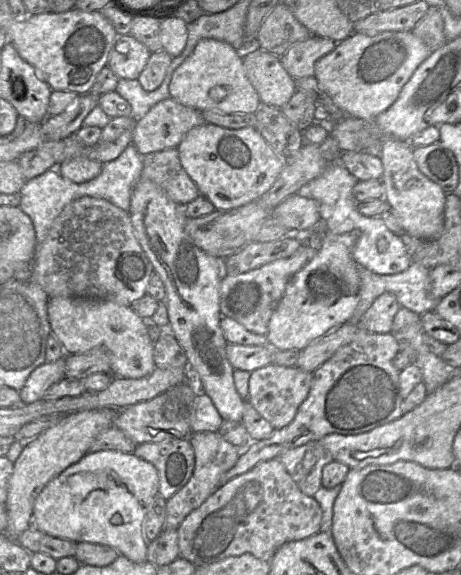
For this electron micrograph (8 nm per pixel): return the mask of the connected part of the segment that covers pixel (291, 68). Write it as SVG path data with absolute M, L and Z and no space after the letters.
M311 35L291 46L281 56L281 63L293 79L313 77L316 62L336 47L333 40Z

